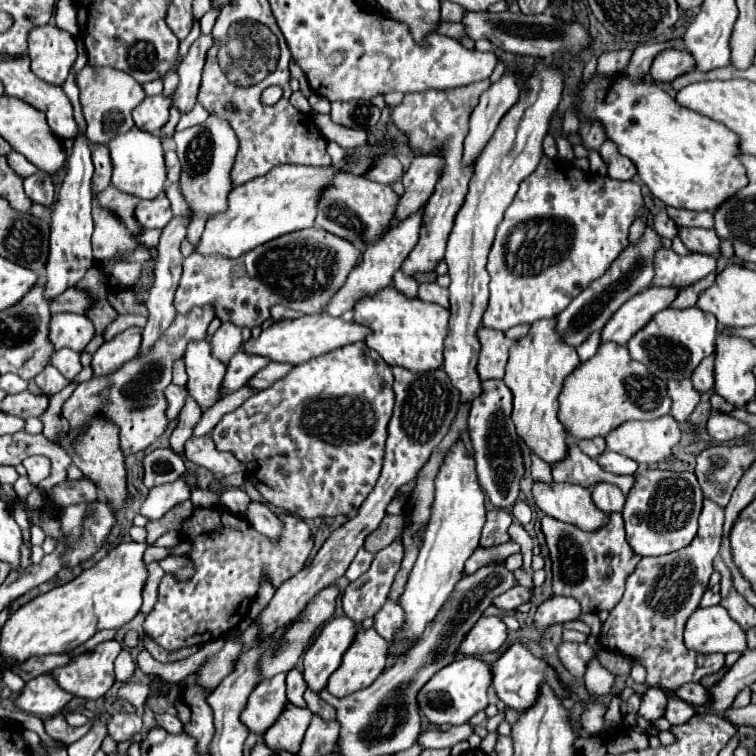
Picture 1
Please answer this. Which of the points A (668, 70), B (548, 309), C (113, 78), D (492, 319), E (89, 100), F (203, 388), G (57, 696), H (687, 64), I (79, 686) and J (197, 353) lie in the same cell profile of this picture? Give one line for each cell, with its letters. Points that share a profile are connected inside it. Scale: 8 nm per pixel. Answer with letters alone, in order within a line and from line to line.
A H
B D
C E
F J
G
I

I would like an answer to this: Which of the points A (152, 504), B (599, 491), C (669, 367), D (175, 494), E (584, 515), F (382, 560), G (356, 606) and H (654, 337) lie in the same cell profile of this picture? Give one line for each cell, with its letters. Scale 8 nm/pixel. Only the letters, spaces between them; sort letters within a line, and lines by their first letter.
A D
B
C H
E
F G

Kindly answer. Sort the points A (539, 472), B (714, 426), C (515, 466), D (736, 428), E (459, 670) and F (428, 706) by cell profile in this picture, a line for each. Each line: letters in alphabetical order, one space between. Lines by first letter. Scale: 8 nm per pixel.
A
B D
C
E F

